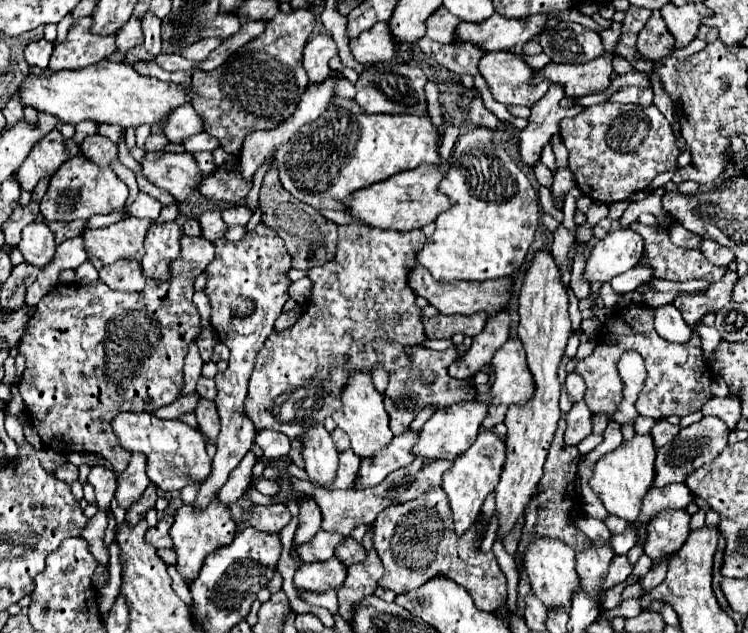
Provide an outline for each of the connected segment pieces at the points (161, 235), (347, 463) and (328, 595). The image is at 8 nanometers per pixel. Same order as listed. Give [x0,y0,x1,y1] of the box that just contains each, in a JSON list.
[[143,222,181,282],[321,450,361,490],[299,590,339,614]]

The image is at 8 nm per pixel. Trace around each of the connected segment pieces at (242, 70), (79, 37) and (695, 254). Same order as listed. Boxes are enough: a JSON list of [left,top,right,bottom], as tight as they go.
[[133,8,315,158],[49,16,115,70],[629,222,727,282]]

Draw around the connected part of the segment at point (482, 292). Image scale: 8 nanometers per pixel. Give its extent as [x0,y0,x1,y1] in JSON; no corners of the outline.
[409,266,513,316]

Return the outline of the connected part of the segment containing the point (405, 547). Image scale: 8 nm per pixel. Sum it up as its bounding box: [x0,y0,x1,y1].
[373,486,507,612]

